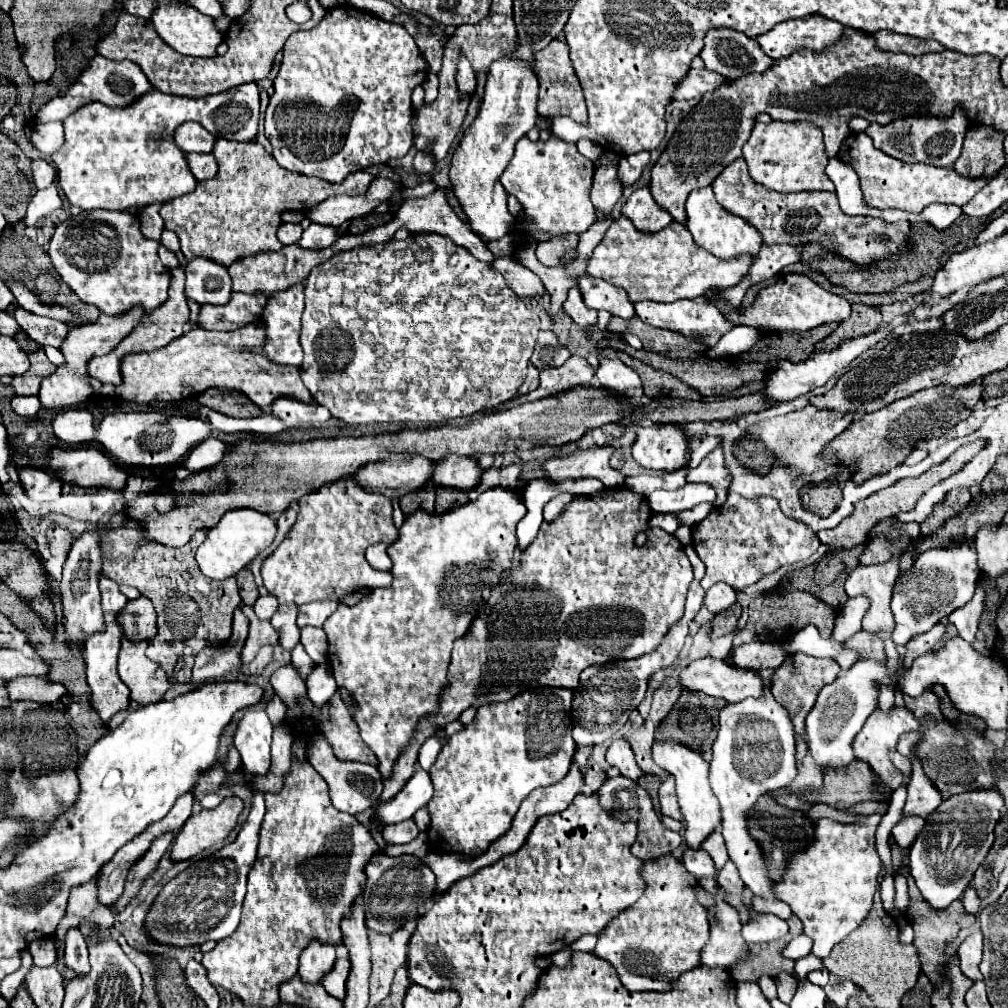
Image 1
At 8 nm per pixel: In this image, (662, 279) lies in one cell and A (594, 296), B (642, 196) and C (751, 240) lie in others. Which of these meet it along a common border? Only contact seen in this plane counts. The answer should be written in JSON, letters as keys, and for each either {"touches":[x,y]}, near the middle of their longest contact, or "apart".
{"A":{"touches":[612,284]},"B":{"touches":[641,230]},"C":{"touches":[710,251]}}

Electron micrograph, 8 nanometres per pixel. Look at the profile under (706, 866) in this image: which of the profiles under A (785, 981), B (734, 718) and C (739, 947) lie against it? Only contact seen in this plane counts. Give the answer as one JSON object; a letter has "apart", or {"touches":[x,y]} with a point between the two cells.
{"A":"apart","B":{"touches":[710,857]},"C":{"touches":[706,877]}}

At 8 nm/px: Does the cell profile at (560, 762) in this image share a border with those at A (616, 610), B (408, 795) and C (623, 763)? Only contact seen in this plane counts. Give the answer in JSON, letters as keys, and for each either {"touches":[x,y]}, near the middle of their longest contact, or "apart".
{"A":{"touches":[524,691]},"B":{"touches":[432,786]},"C":"apart"}

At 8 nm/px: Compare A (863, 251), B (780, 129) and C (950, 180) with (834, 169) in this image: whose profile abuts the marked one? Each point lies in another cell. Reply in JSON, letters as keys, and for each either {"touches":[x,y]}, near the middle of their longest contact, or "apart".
{"A":{"touches":[851,214]},"B":{"touches":[828,176]},"C":{"touches":[859,183]}}

